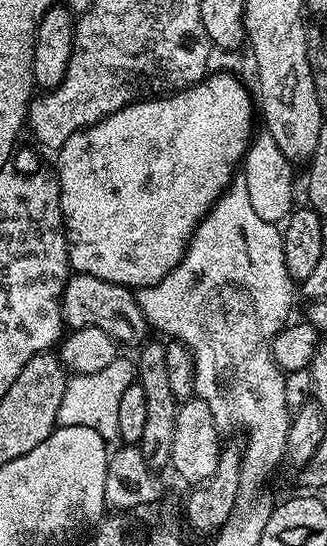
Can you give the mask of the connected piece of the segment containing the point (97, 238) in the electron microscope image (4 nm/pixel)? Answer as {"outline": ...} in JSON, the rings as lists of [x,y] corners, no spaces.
{"outline":[[[211,73],[192,87],[185,87],[181,91],[168,93],[162,97],[144,97],[127,107],[122,107],[109,117],[97,120],[92,127],[86,127],[83,131],[73,133],[73,137],[69,137],[69,141],[65,141],[65,145],[57,153],[61,213],[63,214],[63,227],[67,231],[67,252],[72,272],[101,277],[101,281],[109,281],[132,289],[151,287],[161,282],[181,262],[187,251],[187,244],[191,242],[191,236],[199,228],[199,223],[236,178],[237,168],[242,164],[243,158],[247,155],[247,149],[251,145],[253,138],[251,126],[255,121],[257,123],[257,111],[253,106],[252,92],[251,95],[247,92],[246,85],[235,75]]]}

